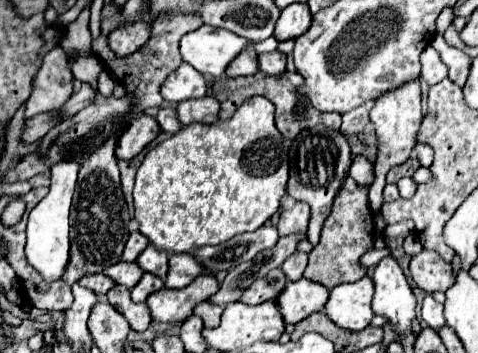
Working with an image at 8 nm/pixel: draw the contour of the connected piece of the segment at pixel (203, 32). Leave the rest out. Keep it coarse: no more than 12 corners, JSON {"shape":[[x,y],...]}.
{"shape":[[209,25],[181,37],[181,57],[199,73],[221,77],[253,45],[271,53],[279,41],[245,41]]}

